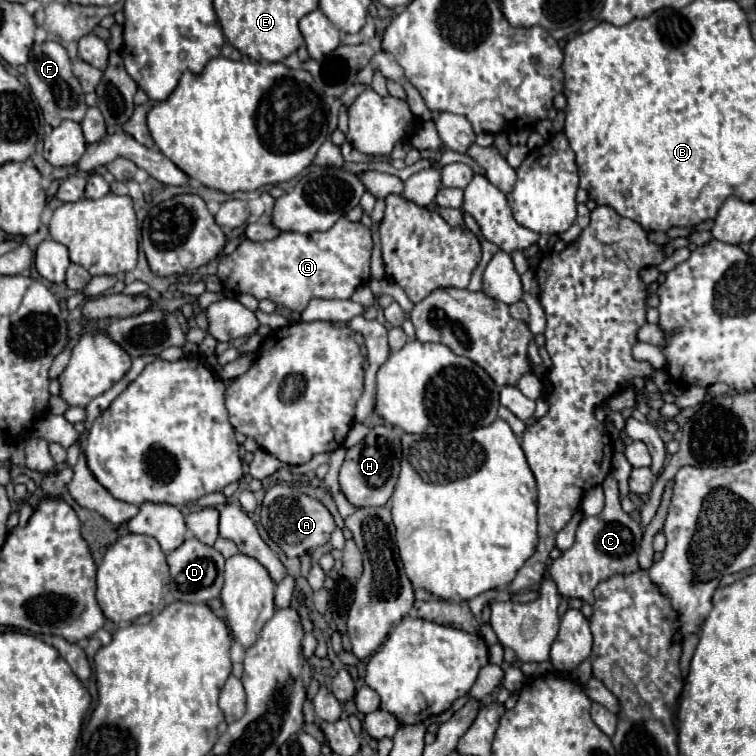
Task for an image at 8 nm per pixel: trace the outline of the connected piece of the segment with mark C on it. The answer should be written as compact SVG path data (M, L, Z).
M608 474L602 482L606 494L606 506L598 516L584 516L576 530L576 542L570 550L562 552L556 560L552 560L548 574L556 582L558 592L564 598L582 598L592 604L592 590L598 582L614 576L614 574L630 574L636 572L638 566L638 548L642 542L642 526L622 510L618 482L612 474Z

